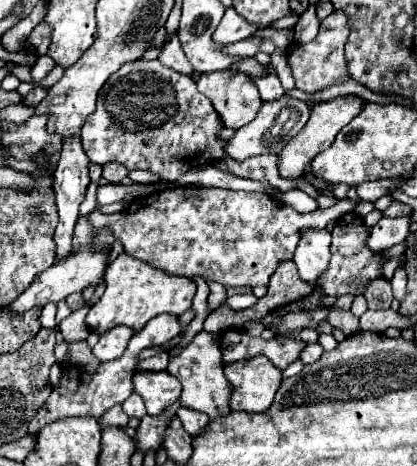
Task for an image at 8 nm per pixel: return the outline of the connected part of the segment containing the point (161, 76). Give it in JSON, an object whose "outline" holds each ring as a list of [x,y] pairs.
{"outline":[[[139,60],[111,74],[99,92],[97,110],[81,128],[81,140],[85,154],[95,164],[119,162],[127,170],[147,170],[169,182],[175,182],[187,170],[223,160],[235,176],[263,180],[283,192],[293,188],[293,180],[281,178],[279,158],[273,154],[253,156],[243,162],[227,158],[227,142],[219,138],[221,130],[223,122],[219,122],[219,114],[215,114],[211,100],[197,90],[191,76],[179,74],[159,60]]]}

